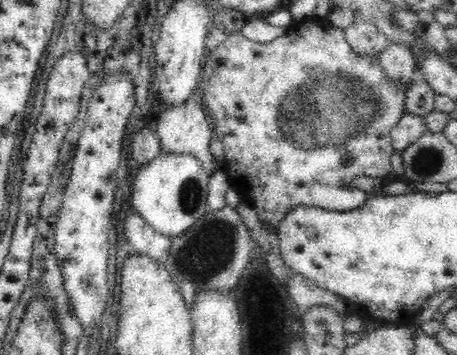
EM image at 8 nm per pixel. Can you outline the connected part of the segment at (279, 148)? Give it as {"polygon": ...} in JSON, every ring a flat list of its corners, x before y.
{"polygon":[[299,21,299,24,297,24,297,23,293,23,293,24,292,24,292,25,290,25,290,26,289,26,289,27,288,27,288,30,287,30,287,34,285,34,285,35,283,35,283,36,281,36,281,38,276,38,276,39,275,39,275,40,272,40,272,41,271,41,271,42,266,42,266,43,263,43,263,44,261,44,261,43,258,43,258,42,253,42,253,41,252,41,252,40,249,40,249,39,247,39,247,38,245,38,245,35,244,35,244,34,243,34,243,33,242,33,242,32,241,32,241,31,240,31,240,29,238,29,238,30,237,30,237,31,235,31,235,32,234,32,234,33,232,33,232,34,231,34,231,35,229,35,229,37,228,37,228,38,227,38,227,39,226,39,226,40,225,40,225,41,224,41,224,42,222,42,222,43,217,43,217,46,214,46,214,48,213,48,213,49,209,49,209,52,208,52,208,53,207,53,207,55,206,55,206,56,205,56,205,60,207,60,207,62,204,62,204,65,203,65,203,66,202,66,202,71,201,71,201,74,200,74,200,76,201,76,201,79,200,79,200,80,199,80,199,81,198,81,198,86,199,86,199,88,201,88,201,90,203,90,203,98,202,98,202,100,201,100,201,102,202,102,202,103,203,103,203,105,204,105,204,106,205,106,205,109,206,109,206,114,209,114,209,118,211,118,211,120,213,120,213,122,211,122,211,124,213,124,213,128,215,128,215,130,213,130,213,131,212,131,212,136,213,136,213,137,214,137,214,138,216,138,216,139,219,139,219,140,221,140,221,142,222,142,222,143,223,143,223,144,224,144,224,154,225,154,225,159,224,159,224,163,223,163,223,165,222,165,222,166,221,166,221,169,224,169,224,171,225,171,225,172,226,172,226,174,227,174,227,175,229,175,229,183,230,183,230,186,231,186,231,189,234,189,234,190,235,190,235,191,236,191,236,192,237,192,237,193,239,193,239,197,240,197,240,200,241,200,241,201,243,201,243,202,245,202,245,203,247,203,247,205,249,205,249,207,253,207,253,210,255,210,255,212,257,212,257,216,259,216,259,220,261,220,261,221,263,221,263,223,268,223,268,224,270,224,270,226,272,226,272,228,275,228,275,230,273,230,273,231,275,231,275,232,276,232,276,227,277,227,277,224,281,224,281,222,282,222,282,221,283,221,283,220,284,220,284,217,285,217,285,216,287,216,287,214,289,214,289,212,290,212,290,211,291,211,291,210,292,210,292,209,293,209,293,208,317,208,317,209,323,209,323,210,325,210,325,211,336,211,336,212,348,212,348,211,351,211,351,210,354,210,354,209,355,209,355,208,358,208,358,207,359,207,359,206,362,206,362,205,363,205,363,204,364,204,364,203,365,203,365,202,366,202,366,201,367,201,367,200,368,200,368,198,369,198,369,197,368,197,368,195,367,195,367,194,366,194,366,193,365,193,365,191,363,191,363,190,361,190,361,189,359,189,359,188,357,188,357,187,353,187,353,180,355,180,355,178,357,178,357,176,361,176,361,175,364,175,364,176,367,176,367,177,373,177,373,178,375,178,375,179,376,179,376,180,377,180,377,181,378,181,378,180,379,180,379,179,380,179,380,178,381,178,381,177,384,177,384,176,386,176,386,175,387,175,387,174,389,174,389,172,391,172,391,171,392,171,392,168,391,168,391,163,390,163,390,156,391,156,391,154,393,154,393,149,394,149,394,146,393,146,393,145,392,145,392,144,393,144,393,139,392,139,392,138,391,138,391,135,392,135,392,134,391,134,391,132,392,132,392,130,393,130,393,128,395,128,395,127,396,127,396,124,397,124,397,122,399,122,399,119,401,119,401,116,404,116,404,114,405,114,405,112,406,112,406,108,405,108,405,104,404,104,404,101,405,101,405,92,406,92,406,90,405,90,405,87,403,87,403,85,399,85,399,83,397,83,397,84,395,84,395,83,393,83,393,80,389,80,389,79,387,79,387,75,385,75,385,72,383,72,383,69,381,69,381,63,379,63,379,58,378,58,378,57,369,57,369,55,357,55,357,53,355,53,355,51,353,51,353,49,351,49,351,46,349,46,349,43,347,43,347,39,346,39,346,38,345,38,345,33,344,33,344,30,343,30,343,29,338,29,338,28,337,28,337,27,333,27,333,25,332,25,332,24,331,24,331,23,329,23,329,24,319,24,319,22,317,22,317,26,315,26,315,24,311,24,311,22,307,22,307,24,305,24,305,26,303,26,303,28,305,28,305,30,303,30,303,32,305,32,305,34,303,34,303,40,301,40,301,21]]}

